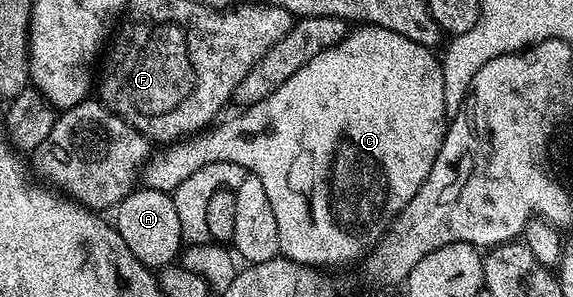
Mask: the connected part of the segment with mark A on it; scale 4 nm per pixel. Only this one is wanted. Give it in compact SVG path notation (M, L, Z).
M144 185L138 186L117 204L115 214L115 226L119 237L127 241L127 249L131 249L135 257L139 257L144 267L164 269L182 254L179 213L175 213L175 201L170 192L156 191Z

